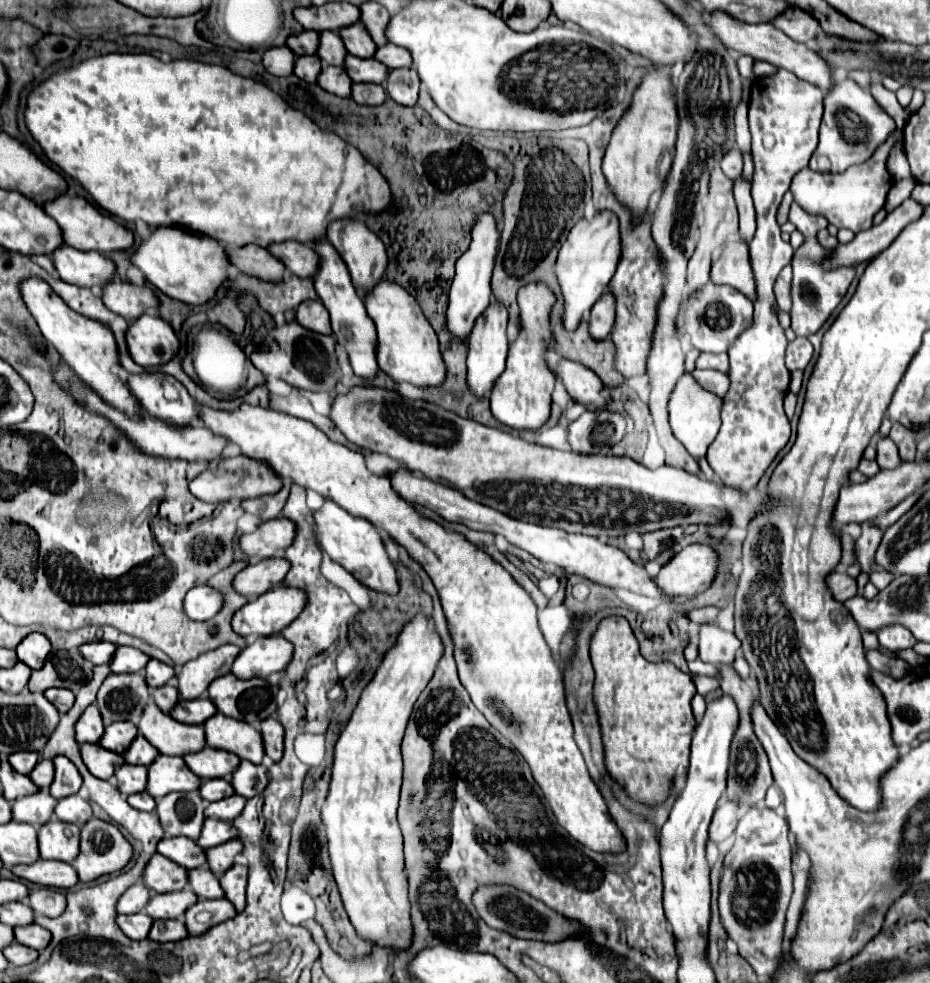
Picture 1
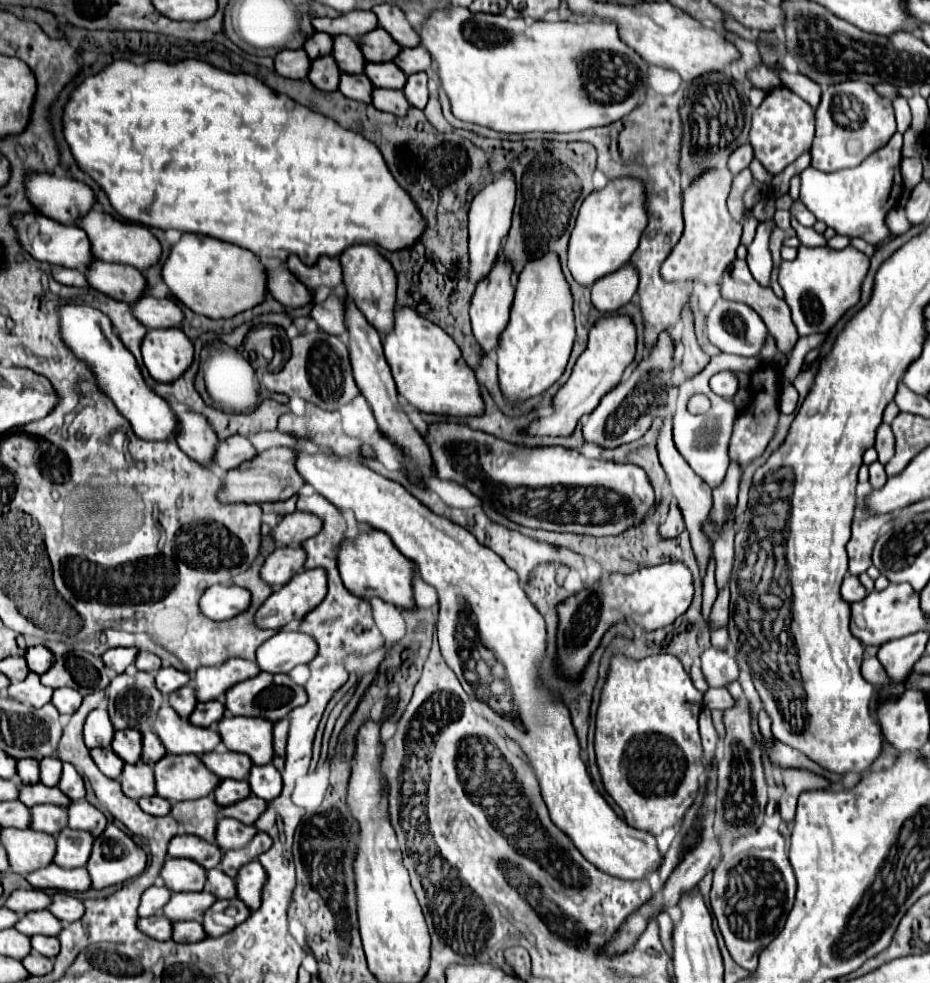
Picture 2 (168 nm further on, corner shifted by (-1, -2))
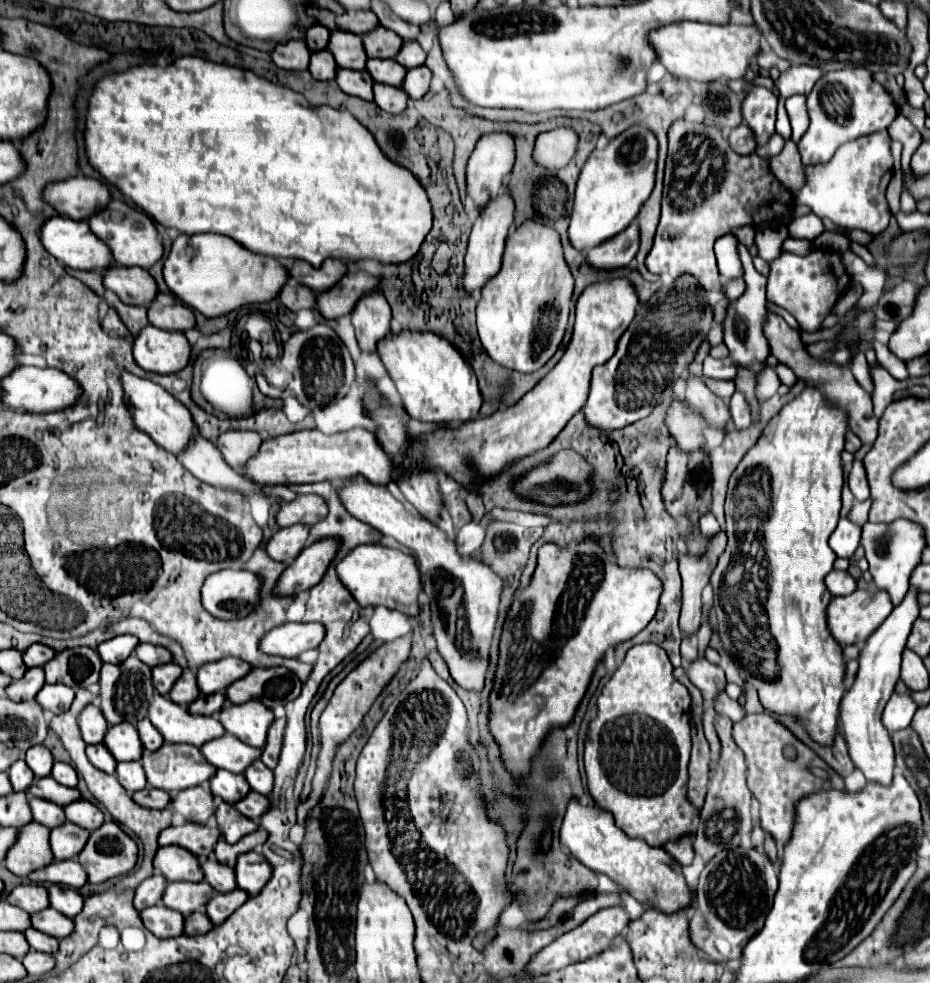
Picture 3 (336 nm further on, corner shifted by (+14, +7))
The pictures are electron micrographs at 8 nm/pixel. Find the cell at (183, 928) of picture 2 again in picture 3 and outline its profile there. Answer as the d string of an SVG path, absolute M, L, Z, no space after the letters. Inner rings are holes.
M196 911L192 913L190 917L186 917L186 927L184 927L184 933L186 935L202 935L202 933L208 933L212 929L212 921L208 919L208 915L204 911Z

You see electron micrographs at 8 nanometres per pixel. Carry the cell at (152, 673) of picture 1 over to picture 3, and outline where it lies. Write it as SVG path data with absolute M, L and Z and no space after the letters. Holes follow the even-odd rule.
M164 663L164 665L156 665L152 669L152 681L160 695L168 695L180 675L182 675L182 667L176 663Z

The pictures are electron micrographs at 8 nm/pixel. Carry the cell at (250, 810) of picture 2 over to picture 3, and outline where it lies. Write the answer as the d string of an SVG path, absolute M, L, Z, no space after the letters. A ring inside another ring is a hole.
M250 791L244 799L240 799L240 801L236 803L236 809L240 809L240 813L244 813L246 817L260 821L260 817L270 809L270 805L272 805L272 803L268 801L268 797L260 795L260 793L256 793L256 791Z

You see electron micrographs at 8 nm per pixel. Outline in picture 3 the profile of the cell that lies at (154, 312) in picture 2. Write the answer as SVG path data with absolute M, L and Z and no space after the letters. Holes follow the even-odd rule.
M154 301L148 307L148 317L150 323L164 329L164 331L188 331L196 327L196 319L190 307L186 305L160 305L158 301Z

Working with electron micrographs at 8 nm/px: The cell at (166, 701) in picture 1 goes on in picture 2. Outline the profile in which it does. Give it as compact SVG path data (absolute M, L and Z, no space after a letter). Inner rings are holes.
M191 684L171 692L167 696L171 708L181 716L181 718L187 718L191 714L191 710L195 710L195 704L197 704L197 698L195 698L195 692L191 690Z

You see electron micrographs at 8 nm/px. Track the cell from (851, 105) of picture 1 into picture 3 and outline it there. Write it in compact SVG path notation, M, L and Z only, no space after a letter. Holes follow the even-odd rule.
M856 67L824 73L808 95L808 113L810 127L798 141L798 151L802 165L820 165L828 163L840 145L862 135L888 129L888 125L898 117L898 107L892 95L872 77L868 69Z

